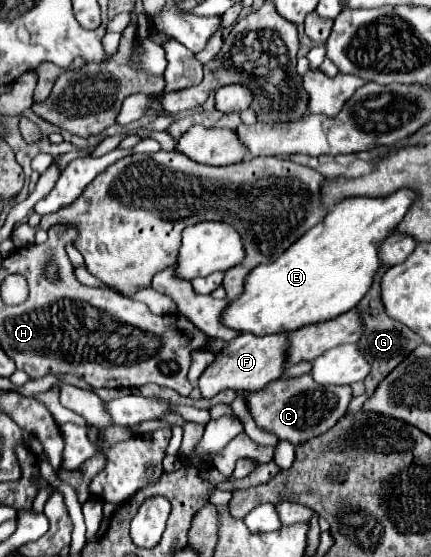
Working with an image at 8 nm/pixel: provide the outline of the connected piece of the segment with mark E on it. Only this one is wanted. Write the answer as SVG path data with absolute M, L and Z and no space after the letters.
M399 189L389 197L353 197L343 199L325 215L325 219L309 229L287 253L277 257L277 261L271 261L267 265L257 265L247 277L243 285L241 297L231 301L223 313L221 321L229 329L237 333L255 333L257 337L273 335L273 333L291 333L295 329L301 329L303 325L323 323L329 319L335 319L347 311L351 311L361 297L369 291L375 271L381 267L381 261L377 257L379 243L391 235L391 231L399 225L403 215L407 213L409 205L415 201L415 193L411 189Z

